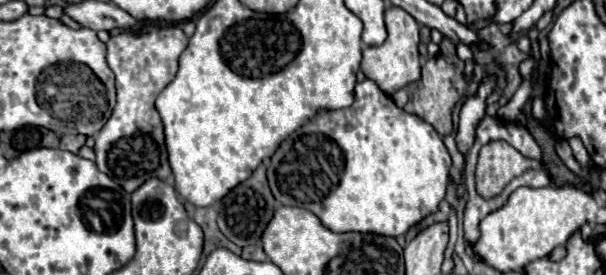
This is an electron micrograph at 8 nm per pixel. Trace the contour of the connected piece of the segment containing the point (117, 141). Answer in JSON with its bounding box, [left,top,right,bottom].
[96,25,188,193]

